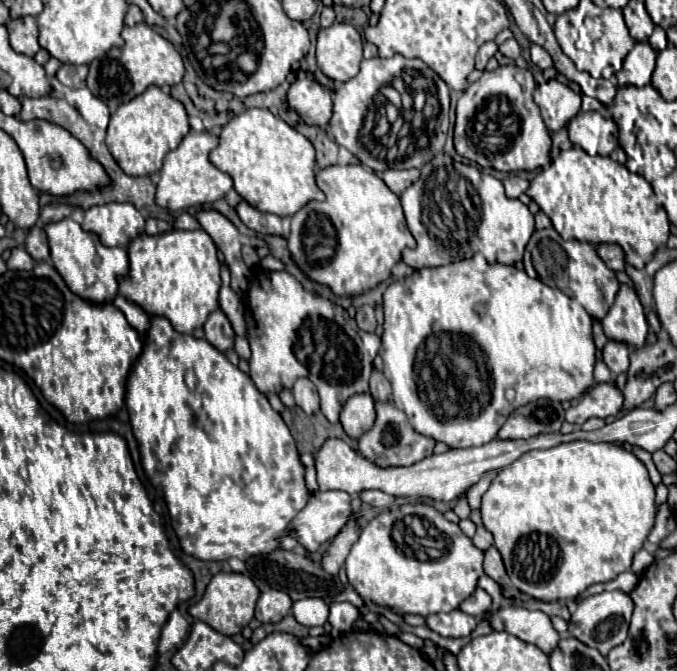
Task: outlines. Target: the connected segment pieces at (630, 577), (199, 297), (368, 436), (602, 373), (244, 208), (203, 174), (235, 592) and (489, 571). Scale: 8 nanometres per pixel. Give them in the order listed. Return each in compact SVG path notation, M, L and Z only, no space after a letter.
M631 571L621 573L616 579L608 582L590 586L583 593L576 597L577 601L581 601L591 595L601 593L603 591L622 590L626 593L632 592L638 584L638 576Z
M170 231L156 237L144 233L130 243L128 259L130 275L120 279L120 295L128 303L142 307L150 317L166 317L176 331L192 333L220 307L220 261L206 231Z
M376 401L376 423L374 427L364 433L358 441L358 453L364 455L366 459L378 463L380 467L390 467L390 465L412 465L418 463L420 459L428 457L434 453L434 439L424 437L420 433L416 433L406 417L406 413L402 413L394 403L382 403Z
M598 360L596 367L594 367L594 377L596 377L598 383L606 383L606 381L612 381L614 379L614 375L610 373L610 369L602 360Z
M240 201L240 205L236 207L236 213L240 215L246 227L250 227L260 235L282 235L282 223L278 215L260 213L254 207L250 207L246 201Z
M190 131L182 143L164 157L160 169L160 181L156 185L156 205L170 211L184 211L222 199L232 189L230 175L222 173L208 161L208 153L218 145L218 139L210 133Z
M216 573L212 577L212 581L208 583L204 597L196 605L192 605L188 609L188 613L194 619L210 625L214 631L232 637L232 635L240 633L254 617L256 599L258 599L258 587L254 585L254 581L250 577L240 575L240 573Z
M492 545L490 549L486 549L486 559L484 559L484 571L488 577L492 577L496 583L502 581L502 577L506 575L504 571L504 563L502 563L502 557L498 553L498 549Z

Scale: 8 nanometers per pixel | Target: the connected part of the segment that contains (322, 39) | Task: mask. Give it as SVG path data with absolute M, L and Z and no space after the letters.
M334 23L318 33L316 61L322 73L334 81L350 81L362 61L362 37L348 23Z

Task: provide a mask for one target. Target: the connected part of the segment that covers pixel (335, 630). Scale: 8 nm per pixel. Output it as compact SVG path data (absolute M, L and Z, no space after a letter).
M348 601L332 603L330 605L330 617L328 617L328 621L332 625L332 633L330 635L332 637L340 637L340 635L348 633L352 629L354 621L358 619L358 615L360 615L360 611Z

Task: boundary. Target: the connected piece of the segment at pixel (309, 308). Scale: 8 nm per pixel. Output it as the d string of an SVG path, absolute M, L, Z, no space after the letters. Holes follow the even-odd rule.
M266 271L260 279L266 281L252 281L246 299L246 327L252 349L250 377L254 385L262 393L278 393L282 387L292 387L296 377L309 375L321 389L317 390L321 412L330 423L338 423L342 405L356 393L368 393L378 343L374 343L374 355L368 353L348 313L328 299L308 293L292 275ZM312 371L318 375L316 378L311 376Z

